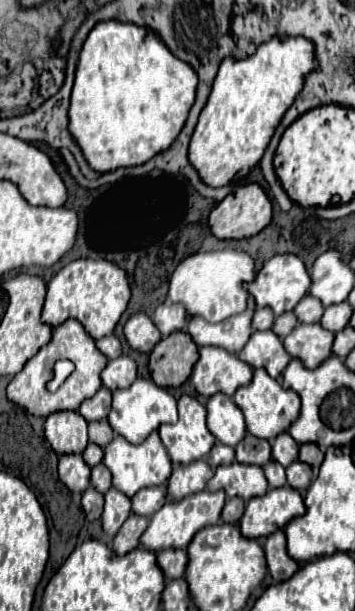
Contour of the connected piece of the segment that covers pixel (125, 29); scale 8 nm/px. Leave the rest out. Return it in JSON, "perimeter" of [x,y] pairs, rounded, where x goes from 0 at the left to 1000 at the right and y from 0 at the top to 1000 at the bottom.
{"perimeter":[[[335,34],[273,38],[245,57],[223,87],[194,175],[200,224],[228,241],[256,277],[273,283],[301,283],[335,273],[403,270],[493,231],[549,165],[549,142],[549,116],[527,103],[499,97],[425,47]]]}

